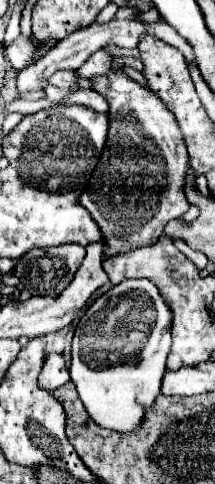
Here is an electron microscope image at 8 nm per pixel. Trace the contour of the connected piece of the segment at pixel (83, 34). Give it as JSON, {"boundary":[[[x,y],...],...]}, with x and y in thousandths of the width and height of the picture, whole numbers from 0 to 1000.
{"boundary":[[[740,35],[740,43],[721,43],[721,48],[665,48],[665,43],[609,43],[609,39],[581,39],[581,43],[516,39],[507,48],[414,52],[414,60],[367,60],[358,68],[340,68],[340,72],[321,72],[321,76],[265,85],[265,93],[256,93],[209,118],[191,118],[191,122],[172,126],[172,134],[88,147],[88,155],[79,155],[79,184],[88,184],[88,188],[200,184],[219,159],[247,155],[256,147],[274,147],[274,143],[349,147],[349,143],[367,143],[367,138],[423,118],[423,110],[442,110],[442,105],[460,105],[460,101],[479,101],[479,97],[498,97],[498,93],[544,93],[544,97],[581,97],[581,101],[628,101],[628,97],[647,93],[647,85],[656,85],[665,72],[712,72],[712,76],[730,76],[730,81],[749,81],[749,85],[805,93],[814,101],[833,101],[833,105],[860,114],[860,122],[870,122],[888,134],[907,134],[907,138],[926,143],[916,118],[907,118],[907,110],[898,110],[898,97],[879,93],[879,85],[860,85],[777,43],[758,43],[758,35]]]}

